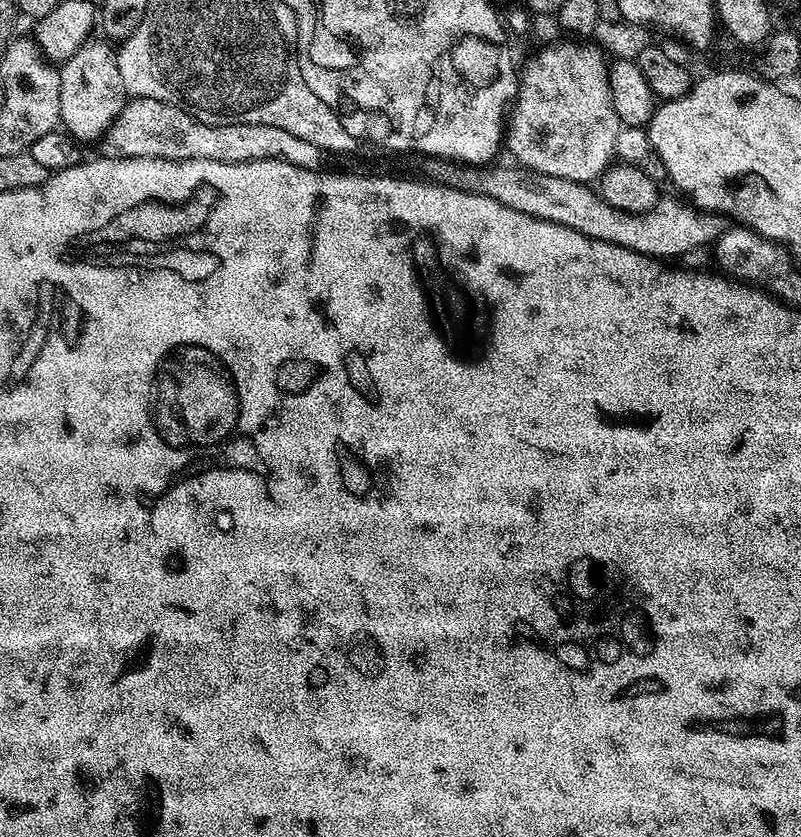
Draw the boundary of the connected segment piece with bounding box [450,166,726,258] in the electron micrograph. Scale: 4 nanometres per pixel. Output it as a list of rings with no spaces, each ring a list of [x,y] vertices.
[[[464,166],[457,167],[457,172],[453,174],[450,180],[451,187],[467,189],[468,184],[473,180],[479,191],[485,196],[494,198],[498,202],[502,202],[502,206],[510,206],[510,210],[521,212],[527,216],[536,216],[540,220],[549,220],[555,224],[561,224],[567,228],[578,230],[582,235],[588,236],[592,240],[601,240],[602,242],[610,242],[617,244],[623,248],[629,248],[635,252],[640,252],[644,256],[653,258],[668,258],[664,256],[684,256],[687,252],[692,252],[695,248],[700,248],[703,244],[711,245],[717,237],[724,233],[726,227],[725,217],[719,214],[707,214],[695,207],[687,206],[683,208],[676,200],[661,199],[656,207],[649,212],[640,213],[637,216],[631,216],[628,212],[622,212],[611,206],[600,197],[599,191],[595,187],[588,184],[579,184],[577,180],[567,180],[566,178],[558,178],[557,176],[547,176],[541,172],[533,172],[525,170],[520,166],[511,166],[512,168],[492,168],[489,172],[476,170],[471,176],[469,169]]]

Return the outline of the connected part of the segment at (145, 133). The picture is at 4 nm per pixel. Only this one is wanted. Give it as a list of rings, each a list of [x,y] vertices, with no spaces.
[[[132,98],[125,103],[118,118],[104,132],[98,147],[101,148],[105,160],[125,160],[126,158],[158,158],[159,160],[209,160],[210,162],[226,162],[241,164],[255,160],[281,160],[290,166],[299,168],[321,167],[322,153],[314,142],[306,142],[306,138],[294,138],[287,130],[278,130],[278,126],[262,126],[261,124],[203,124],[178,106],[158,102],[158,98]]]

